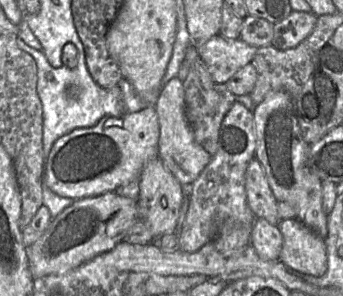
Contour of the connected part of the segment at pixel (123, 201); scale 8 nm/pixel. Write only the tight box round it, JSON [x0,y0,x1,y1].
[26,192,138,280]

